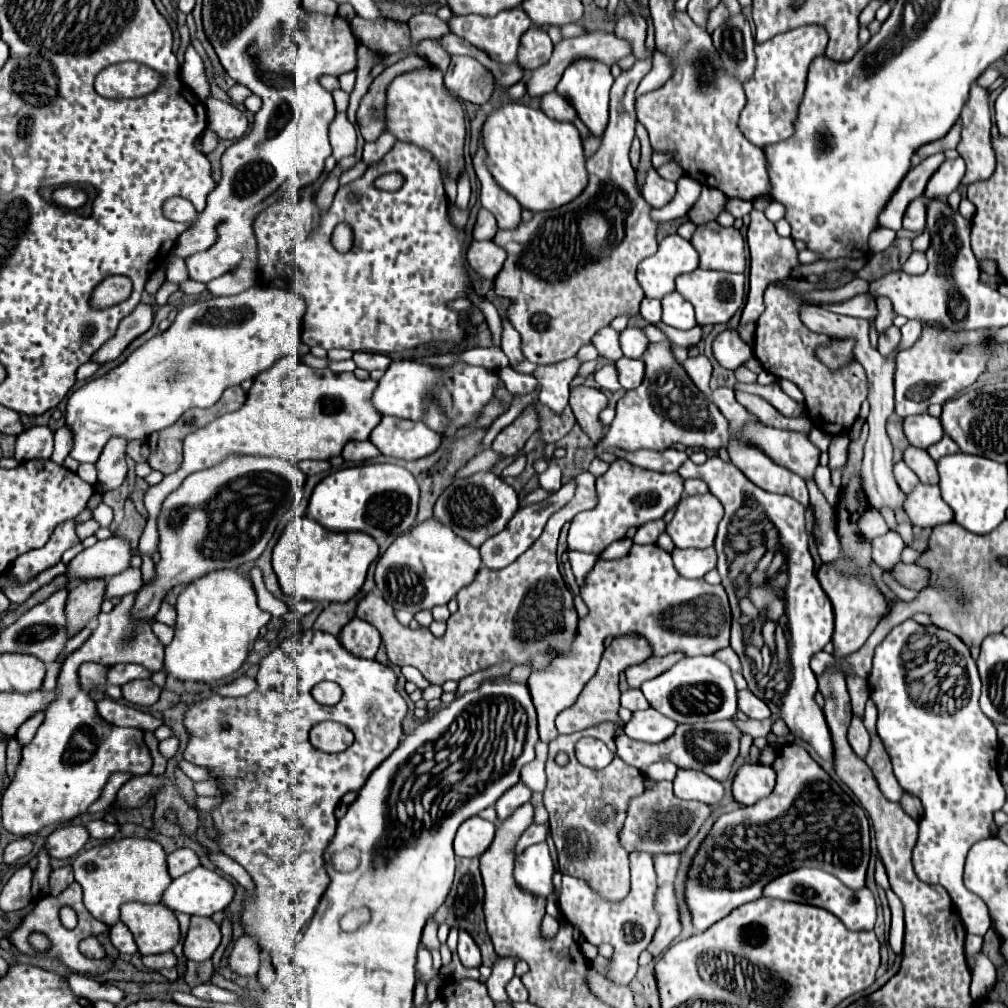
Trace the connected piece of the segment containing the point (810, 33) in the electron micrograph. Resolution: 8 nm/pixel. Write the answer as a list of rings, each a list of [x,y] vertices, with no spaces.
[[[808,24],[794,28],[790,32],[778,34],[772,40],[756,46],[756,72],[744,84],[746,92],[746,106],[740,112],[740,132],[758,148],[766,144],[776,144],[786,140],[794,132],[794,120],[798,112],[798,104],[802,102],[804,88],[806,88],[806,74],[808,66],[816,56],[824,54],[828,44],[828,32],[824,26]]]

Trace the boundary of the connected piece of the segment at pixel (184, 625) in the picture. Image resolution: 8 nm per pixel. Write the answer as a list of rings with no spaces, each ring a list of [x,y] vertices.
[[[216,570],[208,572],[200,580],[190,582],[176,600],[176,630],[174,640],[166,646],[166,674],[172,674],[178,680],[196,680],[196,682],[214,682],[234,674],[246,660],[250,642],[256,640],[262,626],[270,622],[270,614],[258,608],[256,592],[252,582],[238,570]]]

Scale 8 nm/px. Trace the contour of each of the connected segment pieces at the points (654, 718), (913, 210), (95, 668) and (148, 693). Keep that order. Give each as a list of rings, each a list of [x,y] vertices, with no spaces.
[[[648,708],[644,712],[632,714],[630,722],[624,726],[624,734],[642,742],[662,742],[674,734],[676,726],[678,724],[668,716],[662,716],[654,708]]]
[[[916,198],[908,204],[906,214],[904,214],[904,228],[912,230],[912,232],[924,232],[924,228],[926,228],[926,208],[924,208],[922,198]]]
[[[84,662],[78,668],[78,680],[86,690],[104,690],[104,686],[106,686],[104,672],[106,672],[106,668],[102,664]]]
[[[132,680],[122,686],[126,702],[138,706],[152,706],[160,698],[160,688],[152,680]]]

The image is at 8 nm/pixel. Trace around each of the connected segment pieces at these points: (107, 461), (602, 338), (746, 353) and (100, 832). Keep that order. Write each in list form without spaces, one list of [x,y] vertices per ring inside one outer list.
[[[114,436],[112,440],[108,440],[96,462],[98,484],[108,490],[116,490],[126,478],[126,444],[128,440]]]
[[[610,326],[602,328],[600,332],[596,332],[596,336],[592,338],[592,344],[598,350],[598,356],[600,358],[606,358],[610,362],[616,362],[618,358],[622,358],[620,344],[618,344],[618,336],[620,334],[616,330],[612,330]]]
[[[736,330],[722,332],[714,344],[714,356],[720,362],[720,366],[728,370],[736,370],[740,364],[744,364],[748,358],[752,358],[752,348],[740,340]]]
[[[102,818],[88,820],[88,822],[84,824],[84,828],[86,828],[88,834],[90,834],[92,838],[96,838],[96,840],[108,840],[108,838],[112,838],[112,836],[118,832],[118,826],[116,826],[116,824],[110,824],[110,822],[102,820]]]

